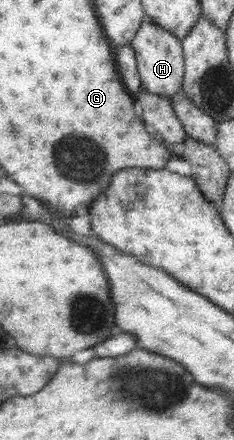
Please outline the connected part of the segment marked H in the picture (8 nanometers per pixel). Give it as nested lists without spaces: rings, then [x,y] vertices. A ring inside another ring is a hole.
[[[147,16],[131,45],[137,52],[138,71],[140,72],[142,86],[155,94],[169,98],[178,95],[183,90],[182,86],[186,75],[186,57],[184,56],[181,38],[175,36],[170,30],[159,26]]]

